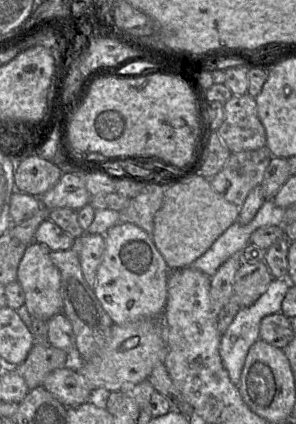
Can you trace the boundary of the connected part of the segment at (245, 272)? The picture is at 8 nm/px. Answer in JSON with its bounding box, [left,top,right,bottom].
[233,261,274,308]

